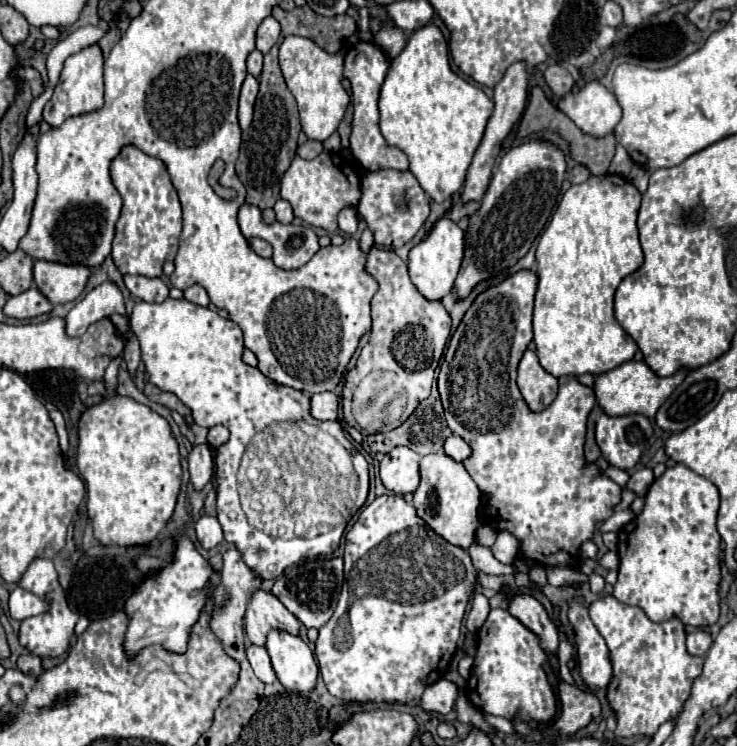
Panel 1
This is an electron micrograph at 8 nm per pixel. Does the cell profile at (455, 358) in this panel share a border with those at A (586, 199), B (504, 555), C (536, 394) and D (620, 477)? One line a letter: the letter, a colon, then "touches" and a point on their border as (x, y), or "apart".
A: touches (534, 304)
B: touches (513, 536)
C: touches (521, 393)
D: touches (611, 479)

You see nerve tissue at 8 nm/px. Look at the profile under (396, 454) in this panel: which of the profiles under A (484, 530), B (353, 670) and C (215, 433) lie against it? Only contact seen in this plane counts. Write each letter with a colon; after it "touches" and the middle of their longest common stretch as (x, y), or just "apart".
A: apart
B: touches (396, 493)
C: apart

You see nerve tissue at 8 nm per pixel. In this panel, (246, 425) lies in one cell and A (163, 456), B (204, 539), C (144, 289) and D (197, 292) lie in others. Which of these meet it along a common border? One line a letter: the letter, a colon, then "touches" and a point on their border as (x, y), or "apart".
A: apart
B: touches (221, 528)
C: touches (153, 302)
D: touches (194, 302)

